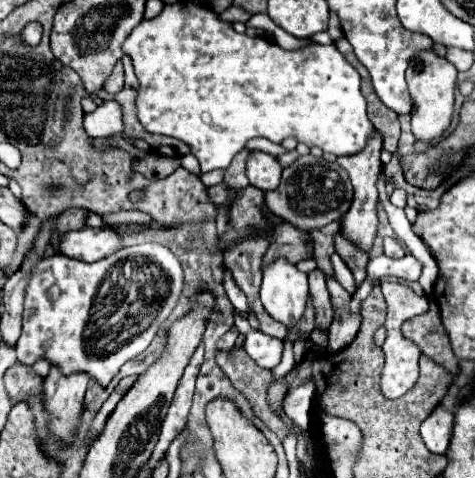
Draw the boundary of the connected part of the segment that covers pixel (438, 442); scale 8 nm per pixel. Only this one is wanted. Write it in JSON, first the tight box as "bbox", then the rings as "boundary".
{"bbox":[421,405,453,455],"boundary":[[[437,405],[429,413],[429,417],[423,419],[421,437],[429,451],[441,453],[441,455],[447,451],[447,443],[451,439],[451,419],[453,419],[453,413],[449,409],[443,409],[441,405]]]}

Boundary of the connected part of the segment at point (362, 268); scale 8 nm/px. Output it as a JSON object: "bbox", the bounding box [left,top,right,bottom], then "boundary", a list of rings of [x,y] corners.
{"bbox":[335,235,369,287],"boundary":[[[335,235],[335,253],[339,253],[343,257],[343,261],[347,263],[347,267],[351,269],[357,287],[366,277],[366,266],[369,261],[369,255],[363,251],[357,251],[357,247],[353,247],[353,243],[349,243],[347,239],[341,239],[341,235]]]}

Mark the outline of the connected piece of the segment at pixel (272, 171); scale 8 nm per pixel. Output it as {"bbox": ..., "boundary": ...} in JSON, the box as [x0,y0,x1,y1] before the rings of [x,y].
{"bbox":[247,151,281,191],"boundary":[[[253,151],[247,159],[247,179],[253,187],[261,191],[273,191],[281,181],[281,165],[279,161],[263,151]]]}

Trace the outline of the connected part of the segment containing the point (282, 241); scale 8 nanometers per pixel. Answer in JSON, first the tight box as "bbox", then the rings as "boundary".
{"bbox":[261,223,309,267],"boundary":[[[279,223],[275,229],[277,231],[273,231],[273,241],[261,261],[263,267],[279,257],[287,259],[289,263],[297,263],[297,261],[309,257],[307,249],[305,249],[305,237],[293,225]]]}

